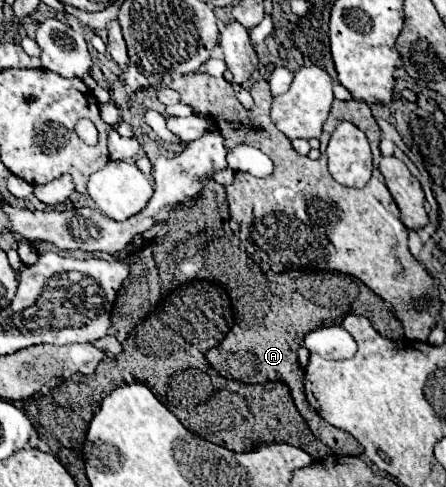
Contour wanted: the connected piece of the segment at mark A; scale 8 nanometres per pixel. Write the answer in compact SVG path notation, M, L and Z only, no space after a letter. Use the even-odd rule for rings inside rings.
M208 179L202 187L202 193L198 195L194 205L180 205L172 211L168 217L170 233L160 245L150 245L140 249L136 261L132 263L130 277L124 281L118 299L114 303L112 311L112 327L116 329L118 341L124 341L128 333L148 317L150 311L156 309L156 303L160 303L162 293L166 295L170 287L160 287L160 275L156 261L168 261L168 259L180 259L180 285L192 281L192 279L212 279L228 291L228 297L232 299L234 309L234 325L226 339L210 349L206 353L208 363L222 375L230 377L234 381L242 383L266 383L266 381L282 381L288 385L290 395L296 403L296 409L308 423L310 431L326 443L336 455L360 455L362 445L346 431L332 427L326 423L306 401L304 395L304 371L298 365L298 349L304 343L304 335L308 331L328 327L328 325L340 325L344 315L364 315L370 319L372 327L388 337L388 339L402 339L402 323L392 315L392 309L386 301L382 301L374 291L370 291L360 279L354 279L350 275L342 275L336 271L324 273L310 273L308 275L308 289L306 279L294 277L294 271L286 273L274 273L268 267L256 263L250 255L248 245L240 245L240 241L234 237L232 229L228 227L228 205L226 205L226 193L224 187L218 185L214 179ZM124 291L130 293L130 299L124 299Z

